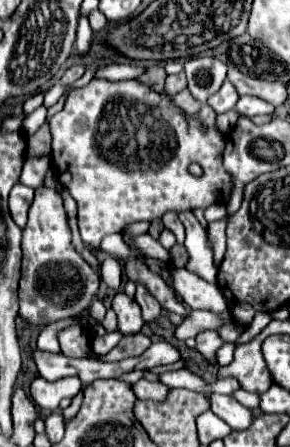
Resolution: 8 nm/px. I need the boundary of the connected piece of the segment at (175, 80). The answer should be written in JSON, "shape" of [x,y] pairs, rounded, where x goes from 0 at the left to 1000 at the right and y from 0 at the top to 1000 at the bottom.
{"shape":[[[614,163],[614,168],[579,168],[572,177],[572,190],[566,190],[566,204],[579,217],[600,217],[607,208],[621,208],[628,199],[641,199],[641,168],[634,163]]]}

